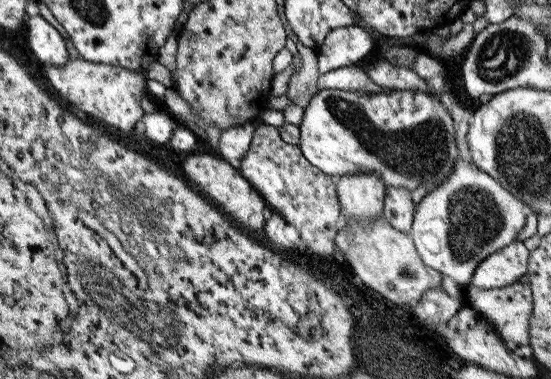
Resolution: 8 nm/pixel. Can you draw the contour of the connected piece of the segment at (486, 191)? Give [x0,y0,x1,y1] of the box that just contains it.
[409,157,527,289]

